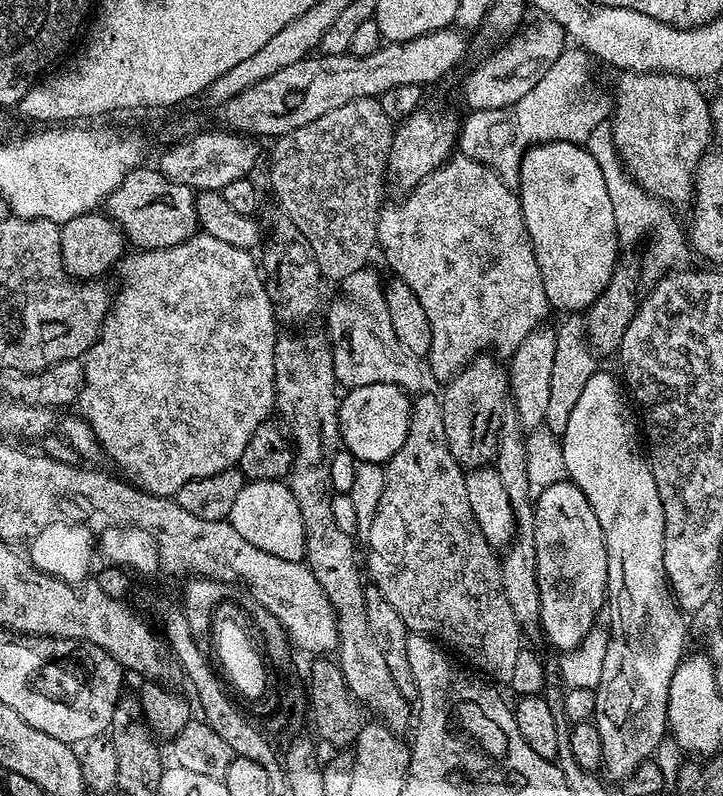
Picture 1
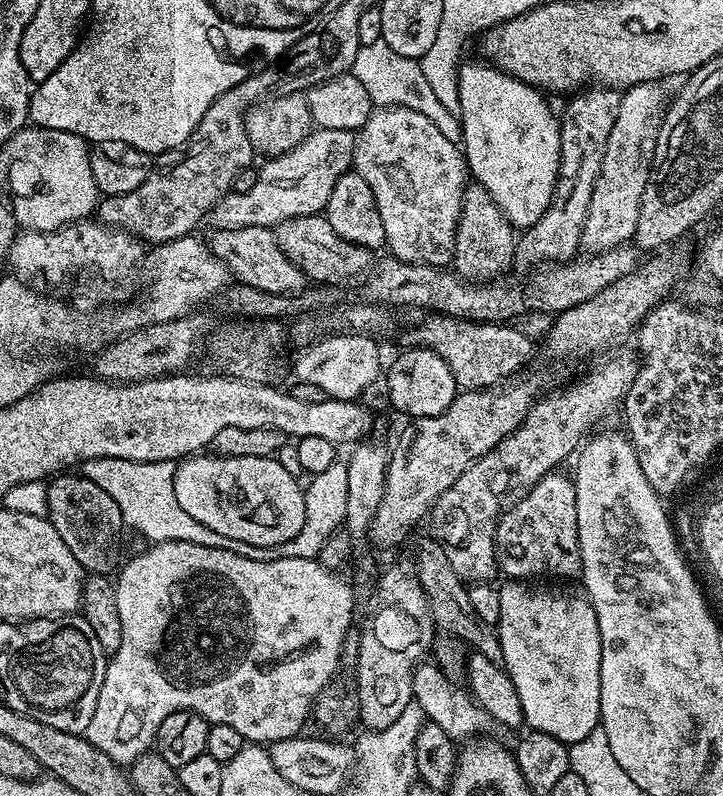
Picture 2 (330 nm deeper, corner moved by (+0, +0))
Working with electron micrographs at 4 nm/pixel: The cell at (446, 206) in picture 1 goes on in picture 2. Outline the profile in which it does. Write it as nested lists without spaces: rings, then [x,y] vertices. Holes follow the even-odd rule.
[[[380,106],[372,111],[366,126],[360,129],[357,135],[354,168],[355,171],[360,173],[362,178],[366,178],[366,186],[370,186],[370,190],[374,190],[374,202],[378,206],[378,214],[382,214],[382,226],[386,230],[384,243],[387,251],[402,262],[410,262],[411,264],[451,265],[456,231],[458,230],[458,218],[464,201],[464,192],[468,189],[470,183],[468,163],[464,161],[461,145],[450,142],[450,138],[445,138],[442,130],[438,130],[438,126],[434,126],[434,122],[430,122],[430,118],[426,118],[426,114],[422,114],[418,110],[410,110],[402,106],[394,106],[393,108]]]

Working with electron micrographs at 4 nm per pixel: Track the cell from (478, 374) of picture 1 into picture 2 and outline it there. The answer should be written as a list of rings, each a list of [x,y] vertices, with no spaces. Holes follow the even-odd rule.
[[[469,183],[464,192],[462,210],[458,218],[458,230],[454,242],[454,254],[451,267],[457,276],[473,282],[492,282],[503,277],[509,267],[513,267],[516,258],[517,229],[498,210],[494,198],[490,198],[488,191],[480,184]],[[501,275],[501,276],[500,276]]]

